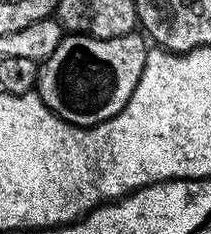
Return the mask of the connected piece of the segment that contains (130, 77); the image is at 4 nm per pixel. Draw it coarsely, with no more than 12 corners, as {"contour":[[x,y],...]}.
{"contour":[[63,36],[36,92],[60,119],[98,125],[128,103],[147,38]]}

